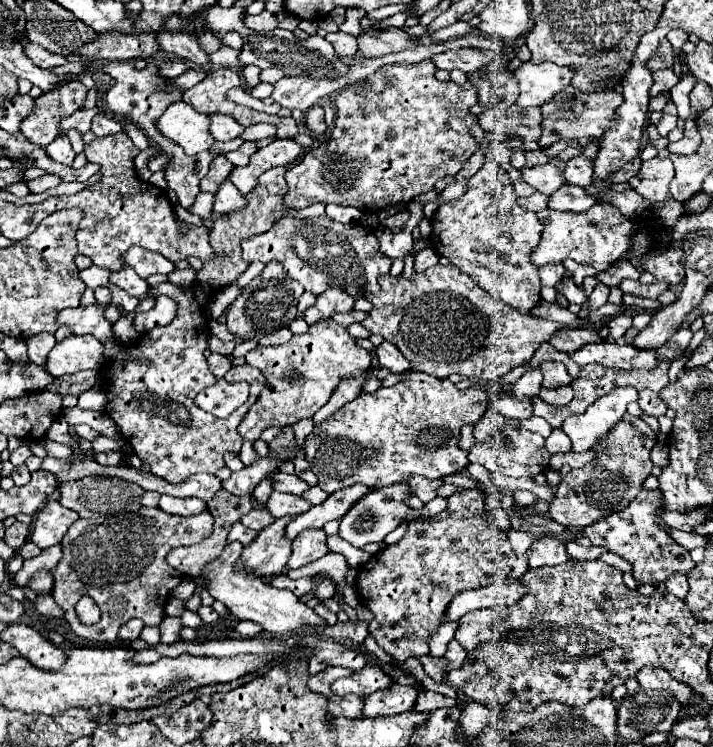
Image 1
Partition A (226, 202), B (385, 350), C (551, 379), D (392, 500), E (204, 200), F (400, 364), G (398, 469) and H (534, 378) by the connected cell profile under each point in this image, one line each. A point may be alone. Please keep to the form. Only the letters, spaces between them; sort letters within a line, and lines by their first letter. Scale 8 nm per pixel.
A
B F
C
D
E
G
H

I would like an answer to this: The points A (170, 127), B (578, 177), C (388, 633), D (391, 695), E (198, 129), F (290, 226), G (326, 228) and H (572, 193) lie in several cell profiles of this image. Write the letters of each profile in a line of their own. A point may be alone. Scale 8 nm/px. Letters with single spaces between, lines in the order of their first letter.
A E
B
C
D
F G
H

